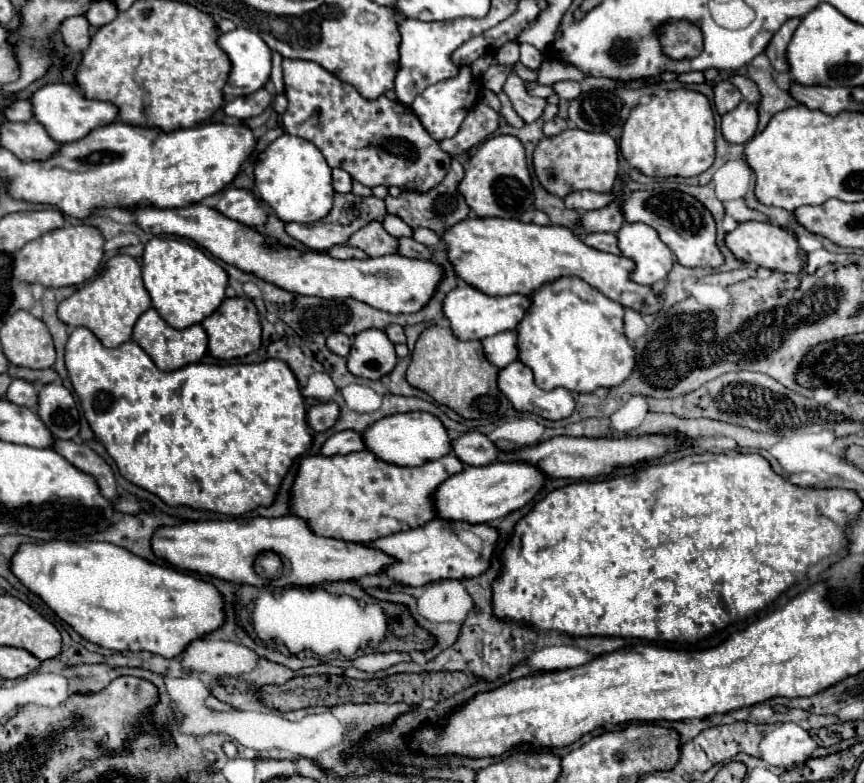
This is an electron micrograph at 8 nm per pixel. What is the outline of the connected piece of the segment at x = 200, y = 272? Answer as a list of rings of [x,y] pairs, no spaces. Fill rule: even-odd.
[[[154,237],[146,243],[142,255],[142,277],[154,309],[168,325],[176,329],[202,323],[202,319],[212,315],[212,311],[216,311],[216,307],[224,301],[224,291],[228,285],[226,271],[214,259],[186,241],[168,237]]]

